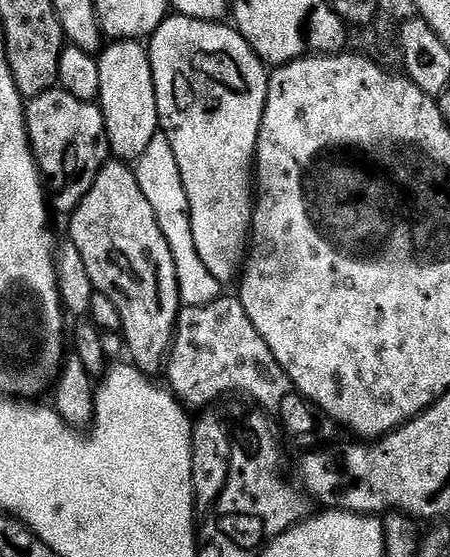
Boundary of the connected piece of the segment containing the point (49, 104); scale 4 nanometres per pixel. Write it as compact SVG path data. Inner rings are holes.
M54 88L28 99L25 126L29 129L29 143L37 161L37 169L41 172L50 207L64 216L72 215L79 208L83 196L91 192L95 176L99 176L111 158L100 105L97 102L75 100L71 92Z

